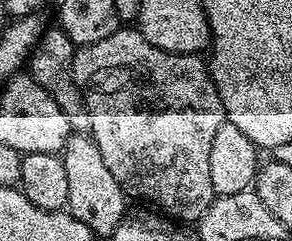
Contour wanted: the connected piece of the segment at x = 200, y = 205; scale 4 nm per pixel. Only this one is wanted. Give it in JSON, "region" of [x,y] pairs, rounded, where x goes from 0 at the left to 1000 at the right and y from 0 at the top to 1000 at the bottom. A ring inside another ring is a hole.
{"region":[[[404,112],[380,158],[349,158],[339,174],[281,183],[250,220],[250,320],[274,357],[277,386],[291,411],[291,436],[318,469],[318,544],[312,552],[318,585],[339,606],[339,639],[353,639],[353,672],[380,701],[380,722],[394,722],[394,755],[445,817],[473,813],[483,830],[500,830],[500,851],[521,855],[541,884],[589,905],[606,921],[651,913],[671,921],[688,909],[688,892],[723,855],[736,826],[736,801],[723,772],[723,602],[736,577],[736,552],[750,544],[750,523],[777,510],[771,444],[750,407],[750,373],[729,336],[729,307],[716,290],[716,270],[685,228],[613,224],[610,216],[575,216],[545,207],[545,191],[517,191],[503,158],[466,112]]]}

